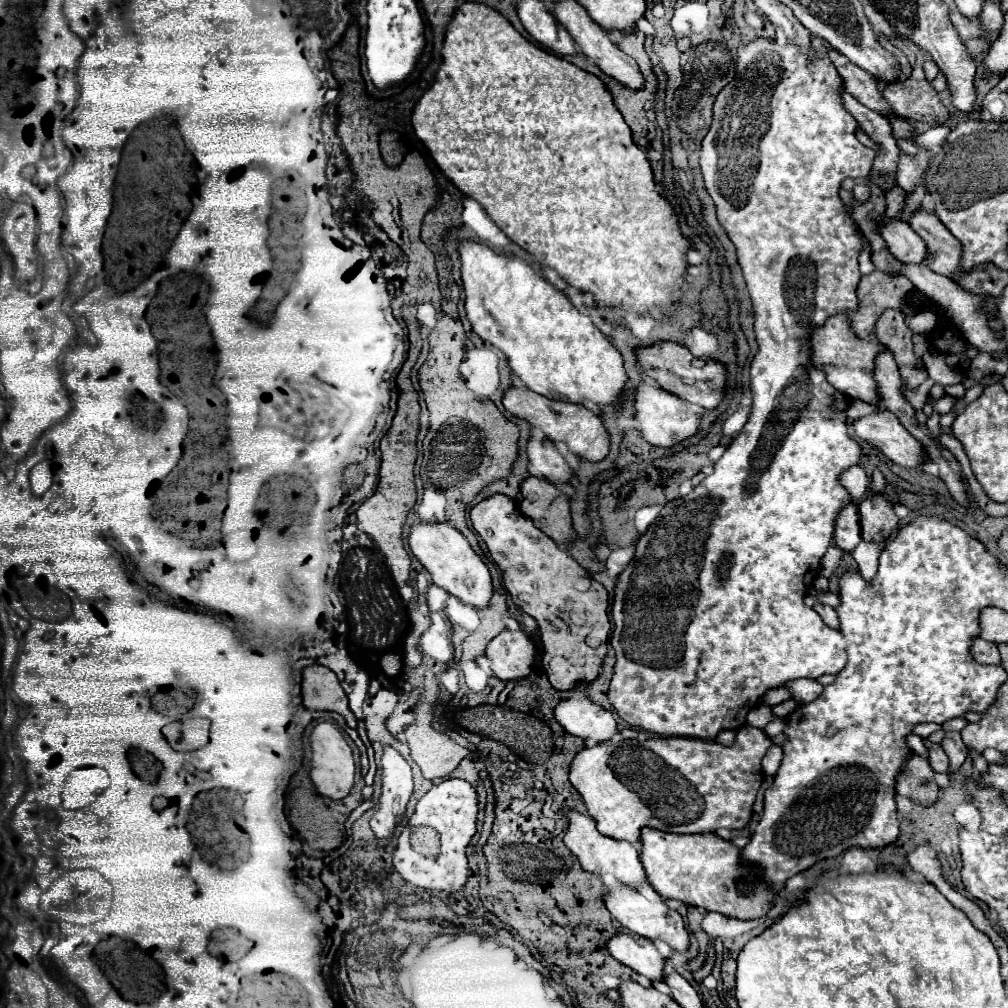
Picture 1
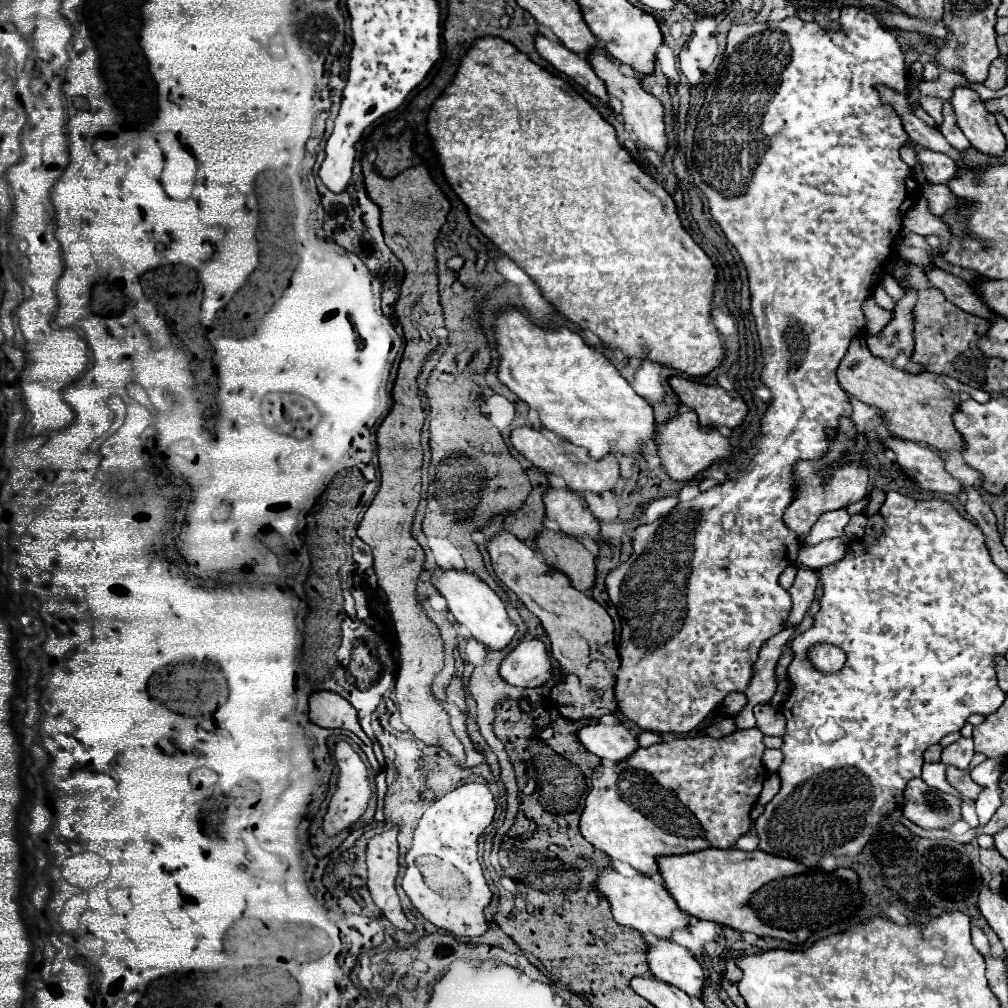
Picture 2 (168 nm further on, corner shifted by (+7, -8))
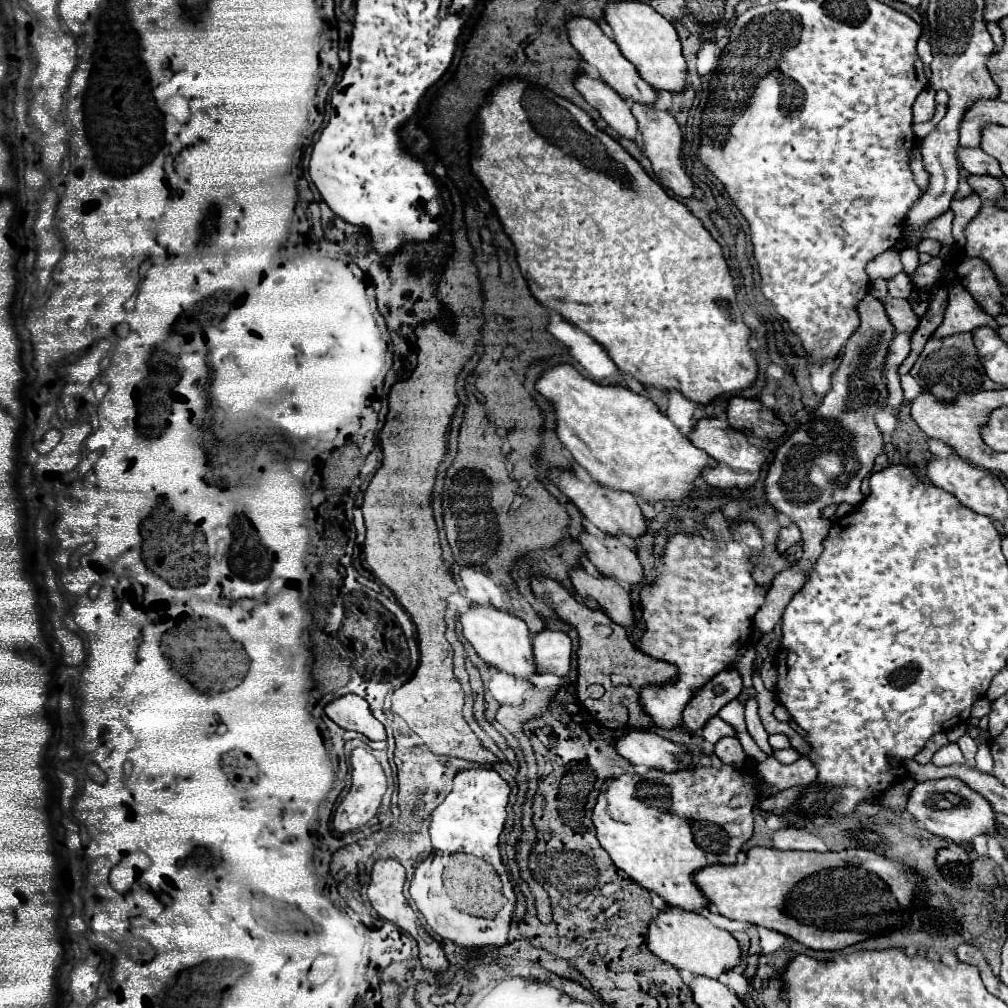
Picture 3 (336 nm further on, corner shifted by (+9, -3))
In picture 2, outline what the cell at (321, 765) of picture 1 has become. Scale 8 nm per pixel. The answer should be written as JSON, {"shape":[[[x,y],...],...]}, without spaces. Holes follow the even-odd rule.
{"shape":[[[339,742],[335,746],[335,760],[337,760],[337,766],[339,766],[339,782],[337,782],[337,788],[331,796],[329,810],[323,818],[323,832],[327,836],[337,836],[343,830],[351,828],[365,814],[367,804],[369,804],[369,800],[375,792],[375,786],[373,786],[373,780],[371,780],[371,768],[361,760],[361,756],[353,750],[351,744]]]}

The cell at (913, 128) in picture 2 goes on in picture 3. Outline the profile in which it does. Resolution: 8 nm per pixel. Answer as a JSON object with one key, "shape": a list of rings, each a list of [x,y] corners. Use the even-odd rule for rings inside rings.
{"shape":[[[957,147],[955,151],[957,161],[961,165],[961,169],[973,173],[973,175],[991,175],[991,177],[999,177],[1003,175],[999,169],[999,163],[989,157],[983,149],[975,147],[975,149],[967,149],[967,147]]]}

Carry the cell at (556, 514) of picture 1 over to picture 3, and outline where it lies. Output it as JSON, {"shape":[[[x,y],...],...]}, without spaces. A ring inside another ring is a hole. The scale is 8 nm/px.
{"shape":[[[575,567],[569,571],[569,581],[587,607],[603,611],[611,621],[619,625],[633,623],[629,593],[619,585],[617,579],[601,573],[591,575],[583,567]]]}

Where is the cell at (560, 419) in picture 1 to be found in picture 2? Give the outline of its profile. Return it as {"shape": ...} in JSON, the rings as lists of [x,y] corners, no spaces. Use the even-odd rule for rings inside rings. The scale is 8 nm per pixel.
{"shape":[[[533,428],[515,430],[511,434],[511,442],[533,464],[533,468],[539,468],[545,474],[561,476],[569,486],[569,490],[577,494],[591,492],[603,496],[605,492],[613,492],[619,486],[619,462],[613,456],[607,456],[603,460],[593,460],[583,448],[565,442],[547,430],[533,430]]]}

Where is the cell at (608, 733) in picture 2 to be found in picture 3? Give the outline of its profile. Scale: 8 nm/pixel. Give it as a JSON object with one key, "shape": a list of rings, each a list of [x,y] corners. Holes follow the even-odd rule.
{"shape":[[[627,729],[613,739],[613,747],[619,755],[623,755],[623,759],[631,763],[637,773],[651,767],[677,771],[679,767],[685,767],[687,759],[691,759],[677,743],[667,741],[647,729]]]}

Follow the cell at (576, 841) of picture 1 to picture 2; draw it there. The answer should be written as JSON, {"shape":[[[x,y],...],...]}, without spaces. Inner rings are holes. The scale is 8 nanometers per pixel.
{"shape":[[[611,866],[597,870],[597,890],[609,898],[617,924],[623,924],[631,930],[661,940],[673,940],[675,930],[689,928],[691,916],[677,908],[677,902],[669,896],[669,890],[665,888],[663,880],[659,882],[657,878],[647,878],[637,872],[619,872],[615,866]]]}

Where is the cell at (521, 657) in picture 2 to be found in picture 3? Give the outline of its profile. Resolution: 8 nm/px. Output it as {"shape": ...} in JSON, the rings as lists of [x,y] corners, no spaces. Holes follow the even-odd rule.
{"shape":[[[545,629],[533,637],[533,655],[541,673],[567,675],[571,667],[571,639],[563,631]]]}

